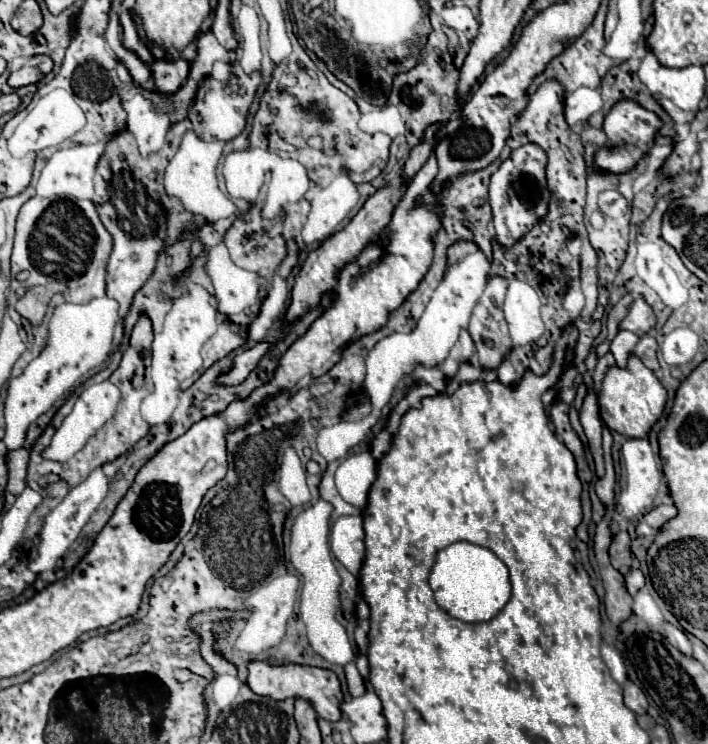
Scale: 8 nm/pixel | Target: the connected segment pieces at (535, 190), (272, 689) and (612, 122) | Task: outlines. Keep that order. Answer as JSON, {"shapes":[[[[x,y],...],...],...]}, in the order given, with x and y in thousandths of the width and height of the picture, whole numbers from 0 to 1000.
{"shapes":[[[[740,194],[729,199],[695,234],[692,239],[692,277],[698,285],[701,323],[709,331],[723,331],[734,323],[757,298],[763,298],[774,285],[777,258],[771,250],[771,202],[760,194]]],[[[353,887],[350,890],[350,922],[367,935],[379,935],[387,941],[404,938],[432,938],[446,954],[446,960],[458,968],[475,970],[480,968],[480,944],[483,944],[483,925],[480,914],[469,901],[427,895],[427,892],[381,892],[376,887]]],[[[879,134],[879,137],[867,140],[867,145],[856,156],[853,172],[850,172],[859,191],[850,202],[845,202],[839,207],[839,226],[845,231],[867,231],[867,234],[890,228],[907,212],[907,207],[918,202],[918,196],[924,194],[924,183],[927,183],[932,169],[935,169],[935,164],[927,153],[915,151],[912,145],[901,142],[893,134]]]]}

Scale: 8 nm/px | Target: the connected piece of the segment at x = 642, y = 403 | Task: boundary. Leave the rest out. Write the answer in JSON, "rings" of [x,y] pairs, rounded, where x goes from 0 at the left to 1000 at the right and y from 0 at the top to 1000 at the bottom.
{"rings":[[[890,476],[887,489],[881,495],[862,492],[856,497],[845,530],[845,543],[847,559],[862,578],[870,578],[887,589],[907,589],[915,583],[921,570],[935,559],[941,546],[941,524],[924,505],[924,500],[912,495],[898,476]]]}

